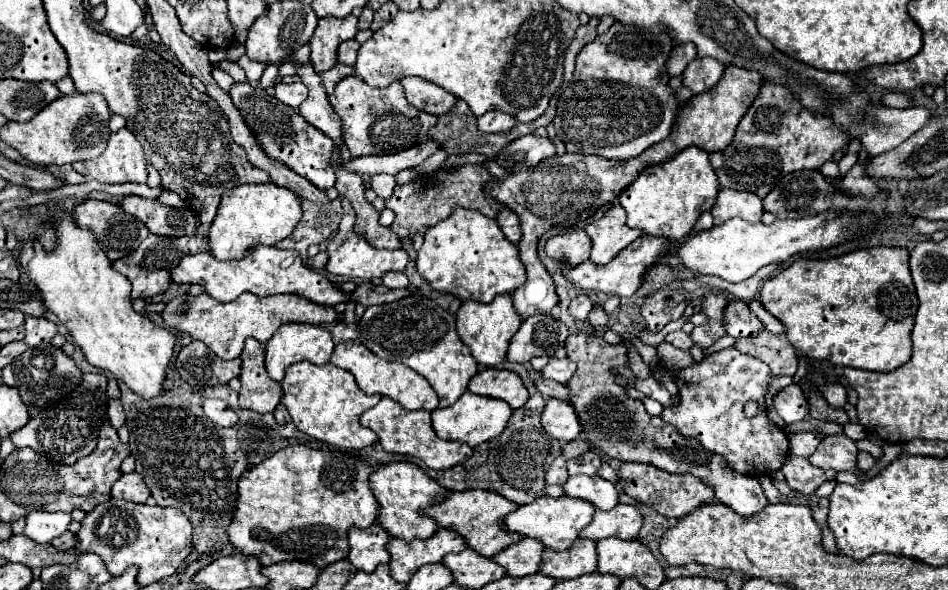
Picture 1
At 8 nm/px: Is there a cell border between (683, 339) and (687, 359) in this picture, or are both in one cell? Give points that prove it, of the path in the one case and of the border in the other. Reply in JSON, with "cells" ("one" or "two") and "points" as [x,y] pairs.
{"cells":"two","points":[[665,341],[669,344],[672,344],[673,346],[676,346],[677,348],[680,348],[681,350],[689,351]]}

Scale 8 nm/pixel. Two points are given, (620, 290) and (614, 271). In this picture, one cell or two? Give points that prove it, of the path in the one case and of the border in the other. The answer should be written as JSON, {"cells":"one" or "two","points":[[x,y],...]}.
{"cells":"one","points":[[616,290]]}

